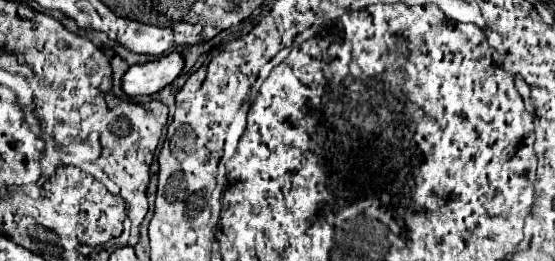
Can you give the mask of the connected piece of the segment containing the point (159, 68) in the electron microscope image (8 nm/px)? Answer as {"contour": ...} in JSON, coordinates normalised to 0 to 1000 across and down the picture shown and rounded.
{"contour":[[[317,195],[256,249],[238,249],[220,295],[220,349],[234,372],[285,356],[324,287],[328,257],[332,226]]]}

